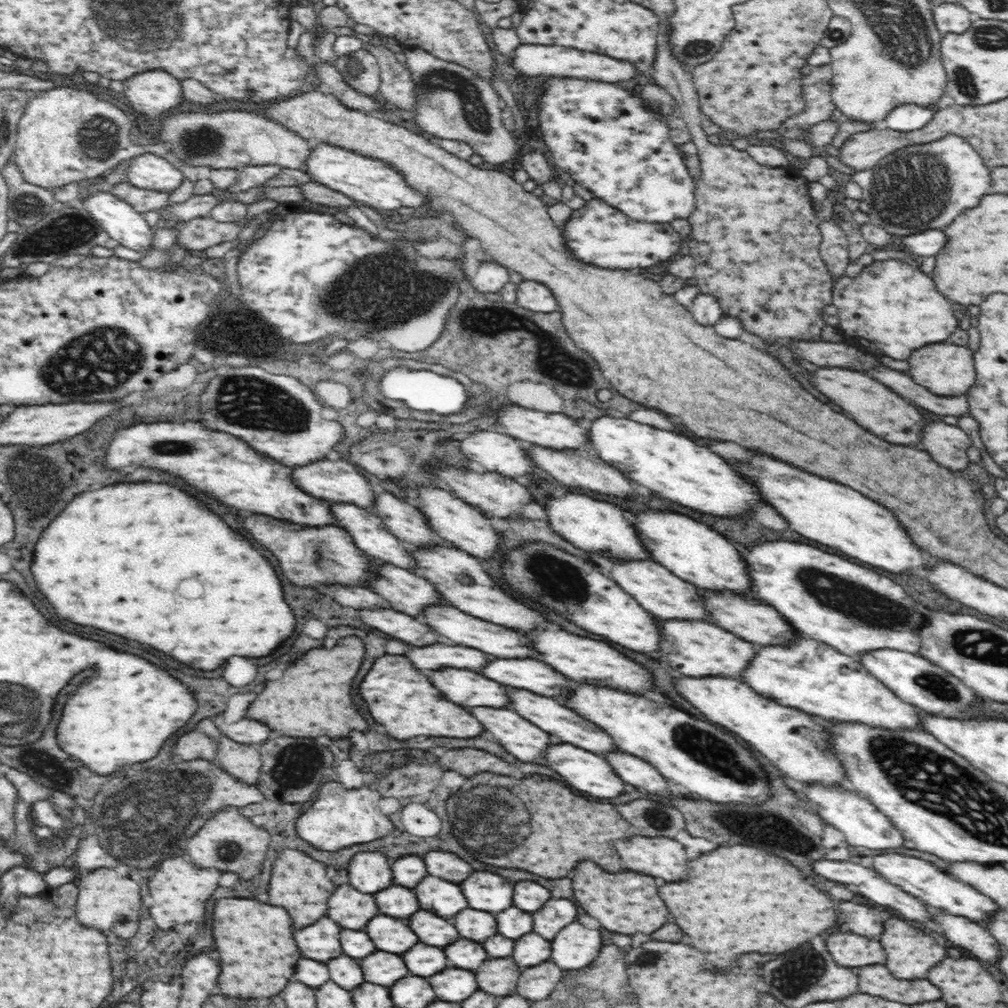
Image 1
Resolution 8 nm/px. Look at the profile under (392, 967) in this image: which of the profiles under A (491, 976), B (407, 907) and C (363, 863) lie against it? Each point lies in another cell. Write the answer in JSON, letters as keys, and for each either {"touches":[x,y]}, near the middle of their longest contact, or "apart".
{"A":"apart","B":"apart","C":"apart"}

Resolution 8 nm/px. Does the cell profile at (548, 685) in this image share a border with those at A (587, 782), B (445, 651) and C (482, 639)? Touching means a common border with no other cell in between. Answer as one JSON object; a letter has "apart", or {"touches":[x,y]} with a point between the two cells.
{"A":"apart","B":{"touches":[486,665]},"C":{"touches":[514,657]}}

